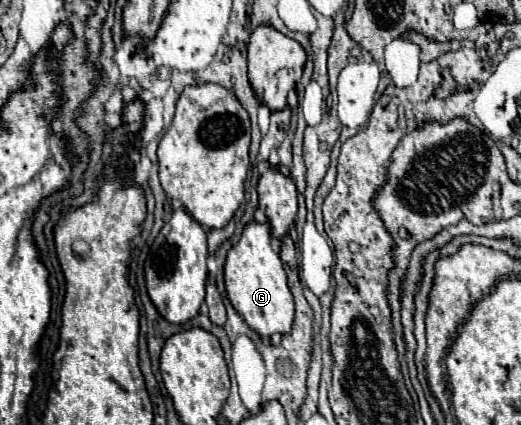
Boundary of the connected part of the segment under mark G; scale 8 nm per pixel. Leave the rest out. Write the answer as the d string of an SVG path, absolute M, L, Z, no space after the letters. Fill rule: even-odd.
M268 223L246 225L238 245L234 245L228 251L224 265L224 279L226 279L226 295L232 307L254 333L258 333L260 337L290 333L294 319L294 299L288 289L282 261L272 249Z

